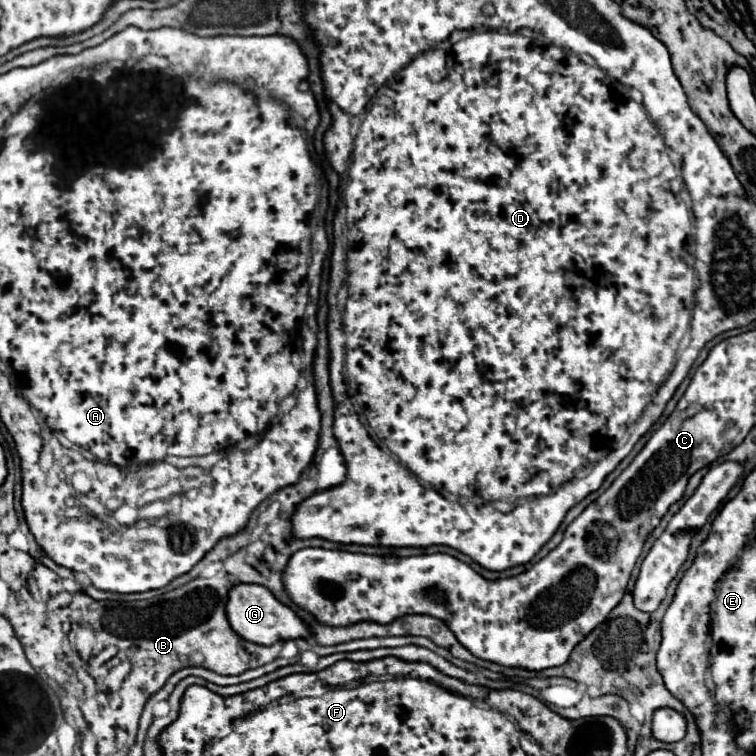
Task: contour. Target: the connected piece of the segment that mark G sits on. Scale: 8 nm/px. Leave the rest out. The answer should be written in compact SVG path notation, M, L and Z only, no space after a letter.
M239 583L229 591L227 597L227 605L225 605L225 613L229 619L231 629L245 641L257 643L257 645L273 645L277 641L283 639L297 639L309 637L307 627L303 625L303 621L283 603L279 603L271 591L263 585L255 585L255 583Z

